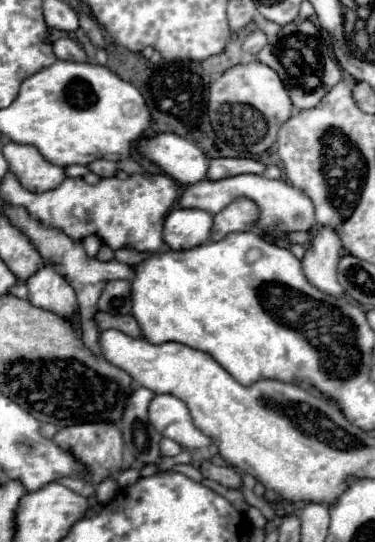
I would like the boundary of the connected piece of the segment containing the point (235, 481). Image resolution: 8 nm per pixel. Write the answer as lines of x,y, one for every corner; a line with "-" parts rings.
204,461
202,463
202,471
204,471
206,479
218,481
220,485
224,485
228,489
242,491
242,477
240,477
240,473
236,469
232,469
232,467
216,467
214,463

